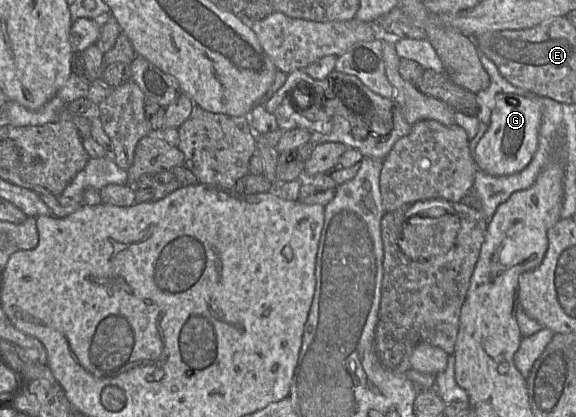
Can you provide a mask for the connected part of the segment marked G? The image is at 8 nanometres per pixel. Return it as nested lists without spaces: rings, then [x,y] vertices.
[[[511,93],[496,94],[487,131],[473,152],[478,170],[492,176],[510,175],[523,170],[537,149],[540,124],[541,107],[538,98]]]

